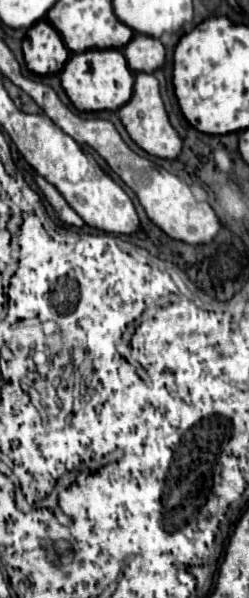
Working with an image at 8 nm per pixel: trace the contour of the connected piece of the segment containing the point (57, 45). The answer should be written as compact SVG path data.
M40 20L26 32L22 50L28 70L40 76L58 74L70 58L70 52L62 44L56 28L50 26L46 20Z

